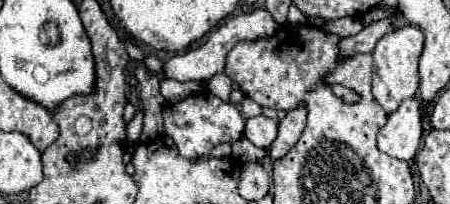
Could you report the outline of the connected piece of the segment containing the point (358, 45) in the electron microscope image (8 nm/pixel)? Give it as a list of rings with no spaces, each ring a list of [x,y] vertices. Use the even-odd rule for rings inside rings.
[[[392,17],[382,19],[382,21],[374,21],[370,25],[366,25],[358,35],[346,37],[340,41],[340,53],[342,55],[352,55],[352,53],[372,53],[378,39],[396,31]]]

